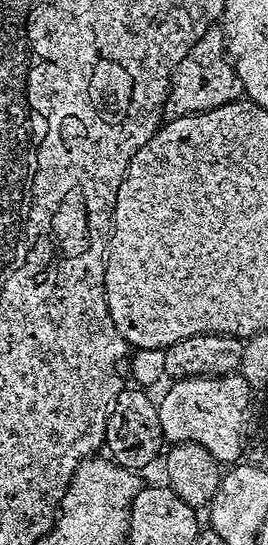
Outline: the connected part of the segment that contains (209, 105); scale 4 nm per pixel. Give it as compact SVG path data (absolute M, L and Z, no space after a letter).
M221 27L209 28L180 58L180 66L170 79L170 93L166 96L166 106L164 109L167 117L187 116L196 114L204 110L216 110L216 106L224 106L233 100L241 100L244 96L244 89L240 78L234 73L233 63L227 59L226 33Z

